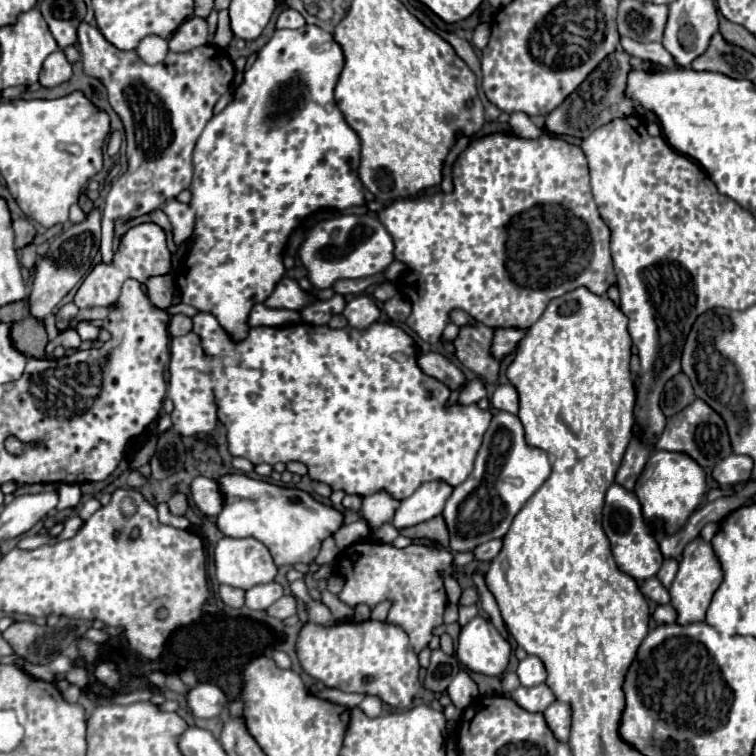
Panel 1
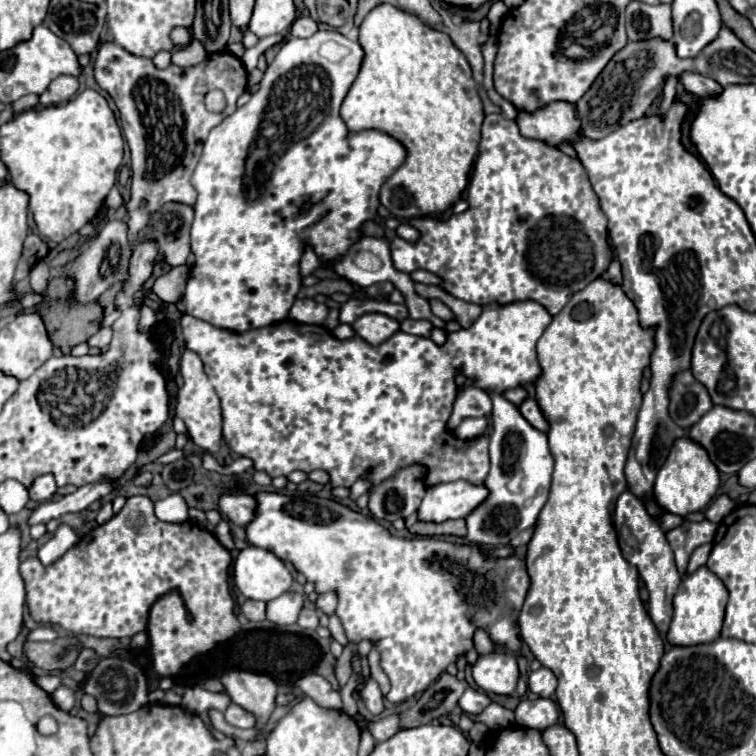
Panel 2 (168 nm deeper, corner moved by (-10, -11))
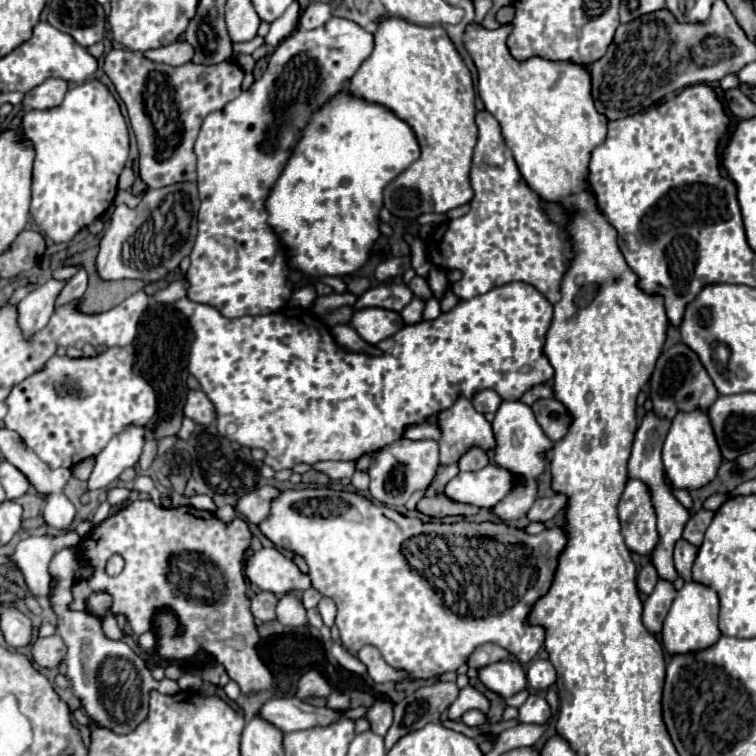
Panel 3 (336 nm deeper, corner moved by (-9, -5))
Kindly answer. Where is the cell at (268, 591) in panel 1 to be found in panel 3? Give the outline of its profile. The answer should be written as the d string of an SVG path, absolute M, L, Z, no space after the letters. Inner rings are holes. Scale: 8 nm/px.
M286 594L276 604L276 618L278 618L278 622L282 622L286 626L304 626L306 610L294 594Z

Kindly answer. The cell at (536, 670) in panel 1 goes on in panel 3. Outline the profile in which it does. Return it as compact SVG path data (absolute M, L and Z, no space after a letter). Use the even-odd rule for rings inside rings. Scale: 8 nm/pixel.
M534 660L526 676L528 676L528 686L534 690L548 690L556 682L556 670L548 660Z

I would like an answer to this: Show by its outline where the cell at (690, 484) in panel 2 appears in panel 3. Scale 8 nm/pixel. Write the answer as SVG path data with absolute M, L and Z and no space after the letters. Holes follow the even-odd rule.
M706 412L678 414L678 418L672 420L672 426L662 448L662 462L666 478L678 490L698 490L716 478L722 454L718 450L718 444L714 442L714 432L710 430L710 420L706 418Z

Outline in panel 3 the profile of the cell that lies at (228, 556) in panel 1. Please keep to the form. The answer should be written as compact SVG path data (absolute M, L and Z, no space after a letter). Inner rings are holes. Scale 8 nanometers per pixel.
M262 548L252 552L252 556L246 560L244 574L250 584L276 596L282 596L290 590L310 588L310 578L276 548Z

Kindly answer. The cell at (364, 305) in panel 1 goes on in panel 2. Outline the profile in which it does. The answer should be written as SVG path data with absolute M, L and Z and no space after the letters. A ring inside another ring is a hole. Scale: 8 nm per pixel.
M365 314L359 320L355 320L353 330L365 342L377 346L377 344L385 342L389 336L393 336L399 330L399 322L385 316L385 314Z

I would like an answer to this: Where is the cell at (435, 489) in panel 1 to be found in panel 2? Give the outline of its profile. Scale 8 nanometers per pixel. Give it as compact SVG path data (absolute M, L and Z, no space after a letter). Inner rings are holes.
M467 480L435 484L427 490L419 506L419 520L445 522L453 518L465 518L485 498L487 498L485 484L471 484Z

